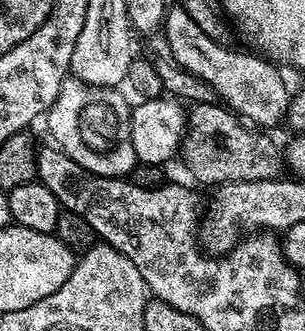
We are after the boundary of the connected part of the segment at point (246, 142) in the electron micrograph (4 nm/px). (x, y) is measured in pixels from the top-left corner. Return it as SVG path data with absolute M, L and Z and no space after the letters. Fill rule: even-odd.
M197 103L188 114L188 138L181 143L180 160L198 182L215 188L226 182L270 179L283 167L279 145L266 134L246 125L219 103Z

